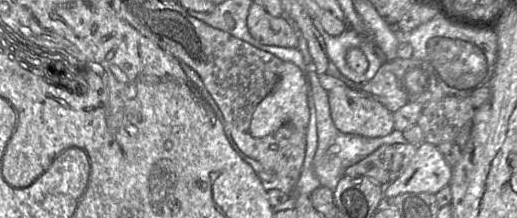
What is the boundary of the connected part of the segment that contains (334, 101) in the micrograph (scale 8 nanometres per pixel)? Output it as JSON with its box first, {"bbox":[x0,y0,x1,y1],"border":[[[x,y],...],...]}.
{"bbox":[327,89,393,138],"border":[[[331,89],[327,97],[331,120],[341,133],[374,138],[393,132],[393,112],[378,101],[351,89]]]}

